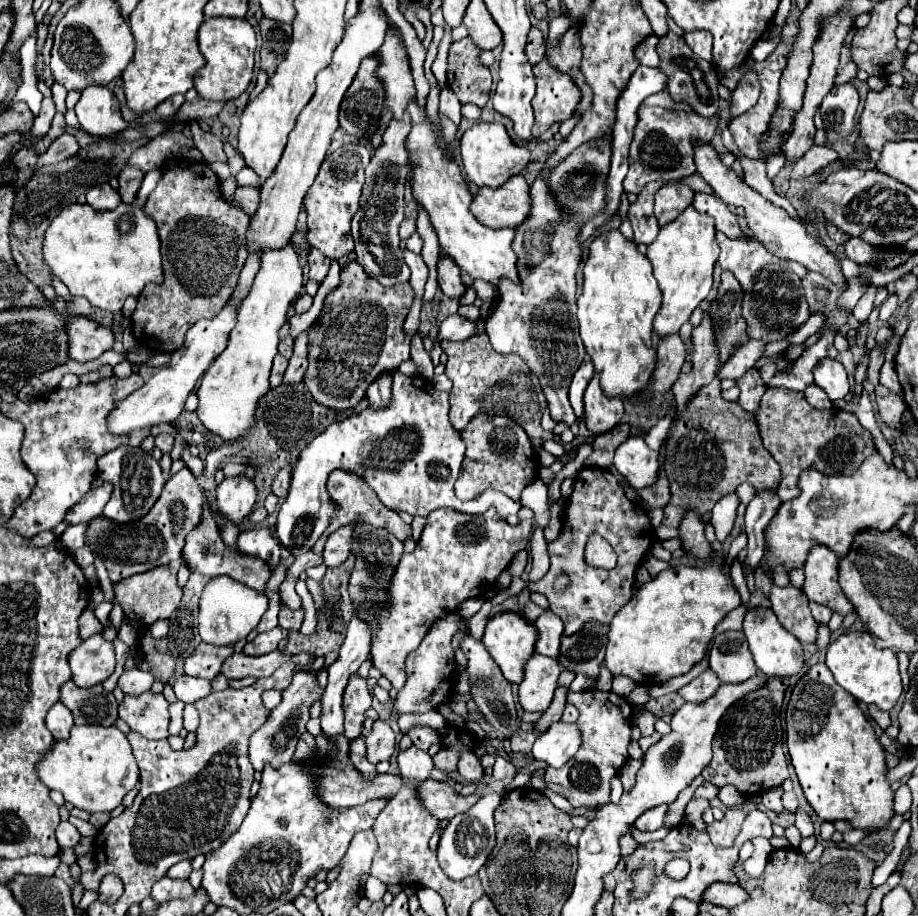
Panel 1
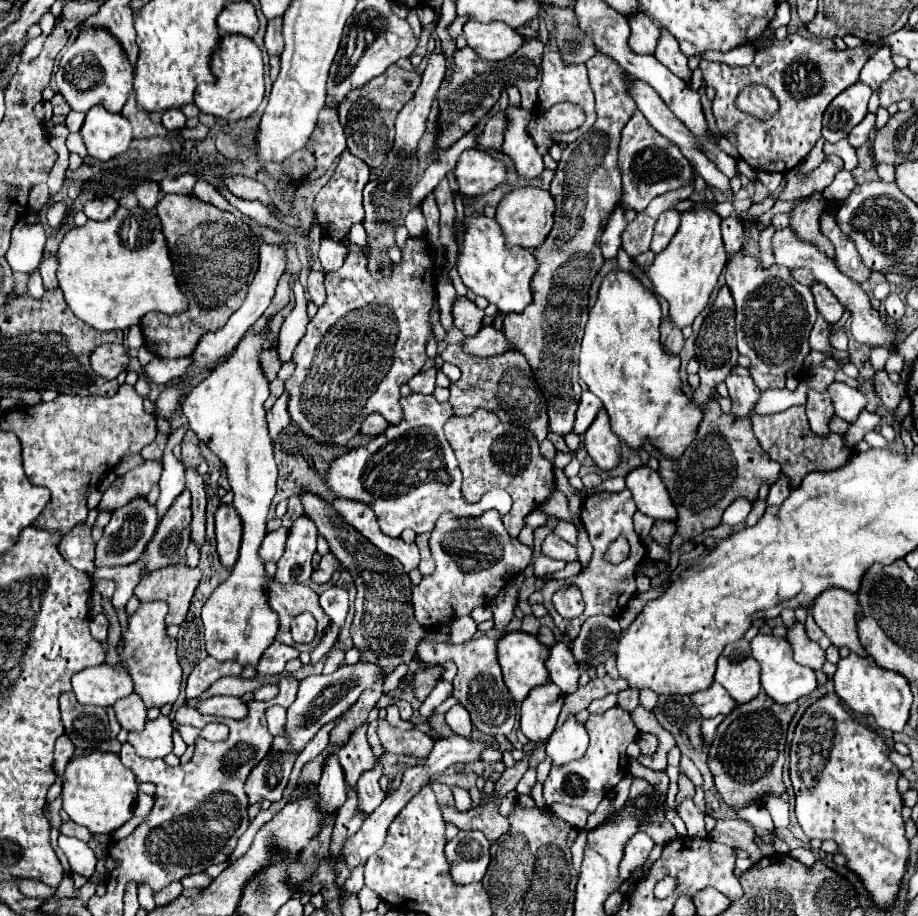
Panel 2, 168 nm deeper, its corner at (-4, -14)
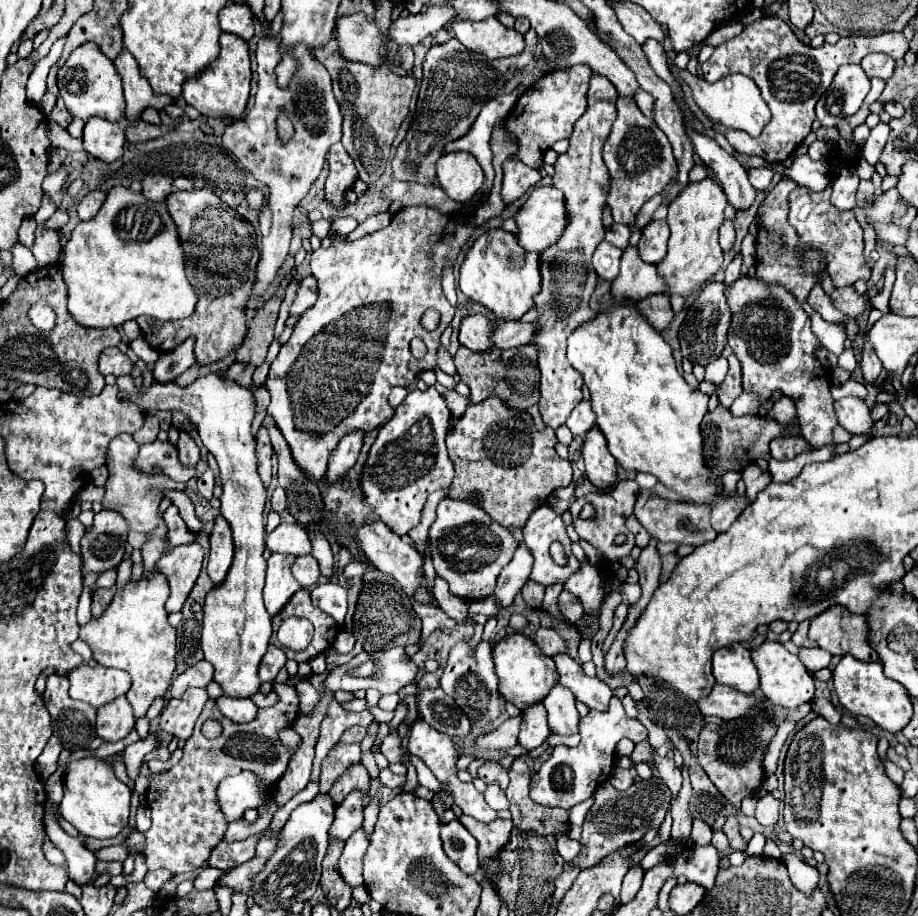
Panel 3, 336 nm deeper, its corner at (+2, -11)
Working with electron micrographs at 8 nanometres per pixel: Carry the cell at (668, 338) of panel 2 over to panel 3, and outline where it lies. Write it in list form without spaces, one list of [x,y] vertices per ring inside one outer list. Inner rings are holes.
[[[652,293],[644,299],[640,299],[636,303],[638,311],[644,313],[644,317],[654,325],[654,329],[662,331],[668,327],[668,323],[672,321],[674,313],[672,313],[672,307],[670,307],[670,301],[668,301],[668,295],[662,295],[662,293]]]

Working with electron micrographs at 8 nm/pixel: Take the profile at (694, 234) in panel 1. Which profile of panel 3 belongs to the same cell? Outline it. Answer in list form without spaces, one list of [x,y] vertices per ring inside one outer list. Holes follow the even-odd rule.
[[[714,179],[688,183],[686,189],[668,207],[670,241],[668,255],[656,265],[658,273],[668,281],[670,293],[690,295],[696,287],[704,285],[722,265],[722,249],[718,245],[718,229],[724,223],[727,198]]]

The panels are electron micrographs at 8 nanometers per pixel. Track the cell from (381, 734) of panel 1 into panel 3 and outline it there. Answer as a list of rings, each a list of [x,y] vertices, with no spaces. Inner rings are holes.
[[[350,793],[340,807],[336,807],[334,823],[328,829],[330,841],[348,841],[348,837],[362,827],[362,805],[360,805],[360,793]]]

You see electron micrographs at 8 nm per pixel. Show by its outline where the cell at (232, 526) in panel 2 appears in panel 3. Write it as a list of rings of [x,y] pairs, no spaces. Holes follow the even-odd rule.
[[[216,517],[214,531],[210,535],[210,555],[208,555],[208,575],[214,585],[220,585],[228,575],[234,555],[234,541],[230,533],[230,525],[224,517]]]

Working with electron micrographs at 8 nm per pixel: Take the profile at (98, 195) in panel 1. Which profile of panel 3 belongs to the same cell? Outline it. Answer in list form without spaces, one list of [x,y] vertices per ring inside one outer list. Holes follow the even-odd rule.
[[[90,191],[90,193],[78,203],[78,217],[80,217],[82,221],[94,219],[96,213],[100,211],[104,199],[106,199],[106,193],[104,193],[104,191]]]

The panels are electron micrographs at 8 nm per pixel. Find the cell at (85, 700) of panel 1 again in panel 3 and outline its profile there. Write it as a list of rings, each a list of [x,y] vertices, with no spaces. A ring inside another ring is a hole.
[[[48,675],[44,703],[52,717],[52,733],[68,751],[86,749],[96,737],[96,709],[68,697],[68,677]]]

